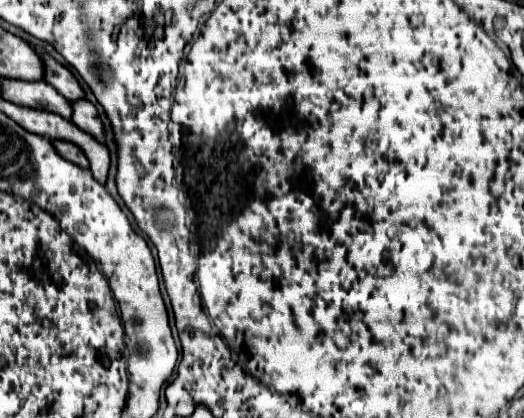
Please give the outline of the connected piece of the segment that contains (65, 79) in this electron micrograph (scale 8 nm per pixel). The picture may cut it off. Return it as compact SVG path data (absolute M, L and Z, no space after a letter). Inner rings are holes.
M42 53L42 61L44 61L44 67L46 67L46 73L44 73L44 81L52 83L54 89L64 95L68 101L78 101L78 99L84 99L84 91L78 83L78 79L64 67L60 65L58 61L54 61L50 55Z

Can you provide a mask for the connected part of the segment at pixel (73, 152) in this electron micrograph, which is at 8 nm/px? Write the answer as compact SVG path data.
M52 141L56 151L66 159L66 161L72 161L74 165L82 167L82 169L88 169L88 159L84 157L84 153L74 145L74 143L68 143L68 141Z

